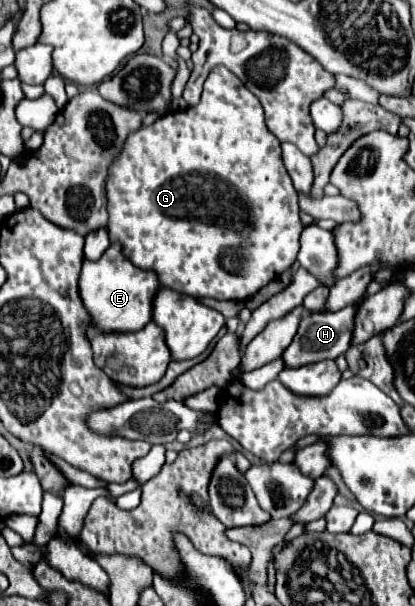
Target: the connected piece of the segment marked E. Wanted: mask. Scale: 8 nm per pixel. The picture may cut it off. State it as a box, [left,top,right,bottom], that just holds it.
[80,242,160,332]

